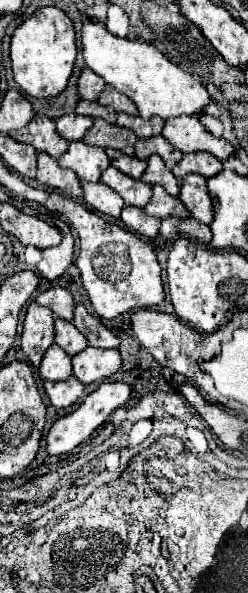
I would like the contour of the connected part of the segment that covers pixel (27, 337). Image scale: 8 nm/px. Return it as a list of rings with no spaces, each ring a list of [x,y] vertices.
[[[31,303],[23,321],[21,349],[33,363],[39,367],[43,353],[53,345],[53,313],[49,307]]]

